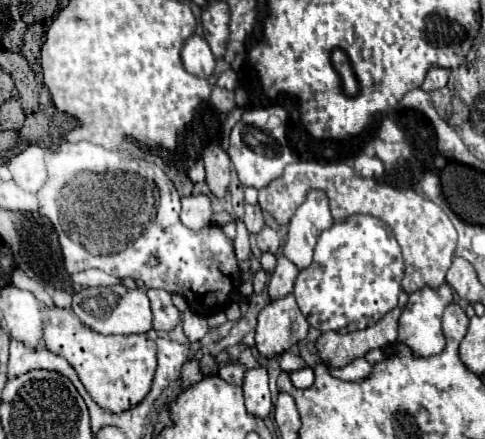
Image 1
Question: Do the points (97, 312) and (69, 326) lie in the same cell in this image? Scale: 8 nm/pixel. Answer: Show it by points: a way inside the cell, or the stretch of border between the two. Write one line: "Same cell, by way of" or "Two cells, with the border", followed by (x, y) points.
Two cells, with the border (71, 309), (74, 315), (86, 327), (100, 335), (147, 334)

